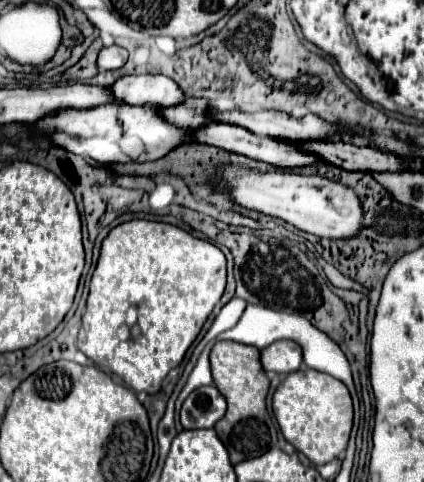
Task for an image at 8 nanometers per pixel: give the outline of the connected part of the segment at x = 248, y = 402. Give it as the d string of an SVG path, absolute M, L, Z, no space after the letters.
M217 342L211 350L211 374L215 388L227 400L225 418L217 422L215 432L225 444L231 462L239 464L243 460L257 458L265 454L269 448L277 446L277 428L271 422L265 406L265 398L269 392L269 378L261 368L259 350L255 346L239 342Z

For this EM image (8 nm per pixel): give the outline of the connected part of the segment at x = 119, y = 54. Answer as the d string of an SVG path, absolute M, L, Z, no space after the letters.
M105 46L99 52L97 66L99 70L119 70L127 62L127 50L121 46Z

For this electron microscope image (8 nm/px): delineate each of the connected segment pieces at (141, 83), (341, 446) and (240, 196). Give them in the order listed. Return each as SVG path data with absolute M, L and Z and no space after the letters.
M161 74L125 76L111 88L113 96L133 106L173 106L183 100L183 92L179 90L179 86Z
M301 366L297 372L291 372L273 394L273 414L285 440L293 444L297 452L305 454L313 466L335 460L347 448L353 424L353 406L349 390L333 376L305 366Z
M227 166L221 174L219 186L229 188L233 198L263 214L283 218L299 230L311 232L319 238L349 238L357 234L363 212L355 192L341 182L333 182L321 176L299 176L299 174L257 174L243 166Z

